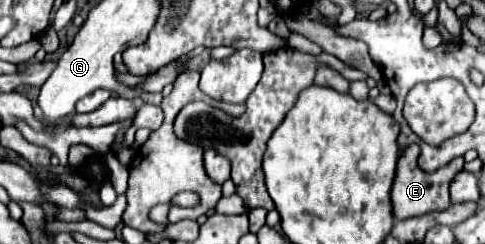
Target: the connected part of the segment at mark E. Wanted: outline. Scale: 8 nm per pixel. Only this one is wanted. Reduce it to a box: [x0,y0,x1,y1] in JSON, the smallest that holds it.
[392,145,452,219]

